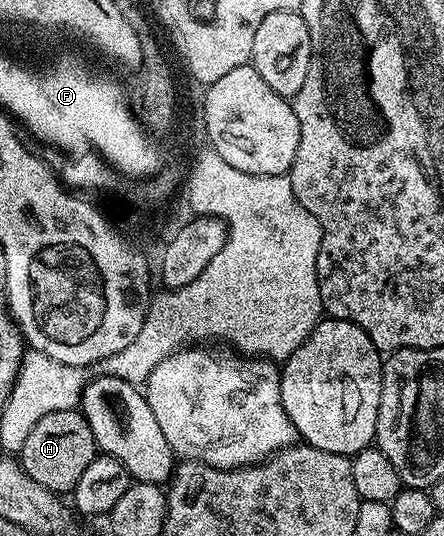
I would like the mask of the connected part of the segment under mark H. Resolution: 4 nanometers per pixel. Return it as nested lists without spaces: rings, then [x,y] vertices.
[[[71,408],[54,410],[46,414],[46,418],[38,418],[34,430],[30,430],[26,442],[22,442],[18,459],[26,474],[38,482],[38,486],[46,486],[46,490],[57,494],[68,494],[97,455],[96,439],[83,412]]]

